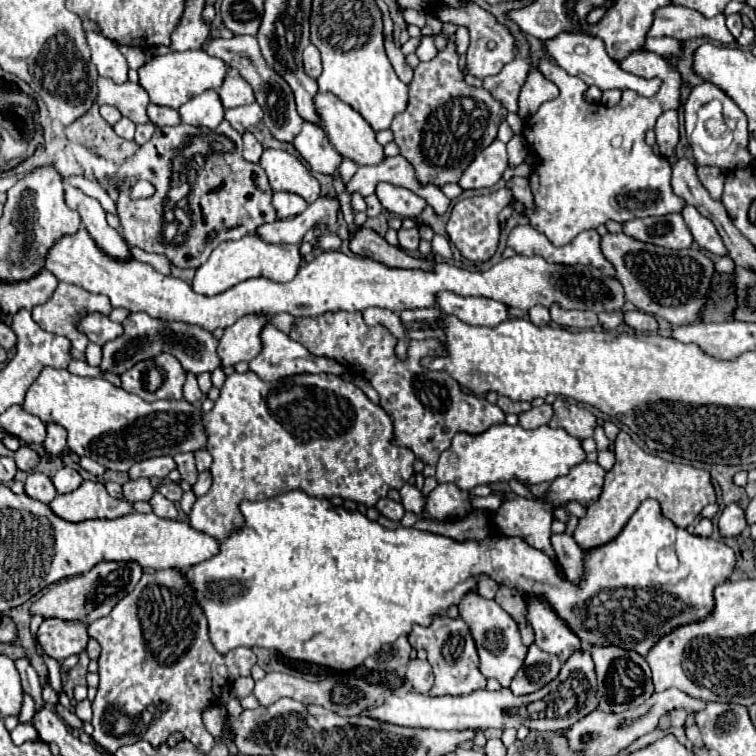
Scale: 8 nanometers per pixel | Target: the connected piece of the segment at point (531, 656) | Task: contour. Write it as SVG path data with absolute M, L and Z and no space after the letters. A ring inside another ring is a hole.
M536 644L528 648L528 656L524 660L524 666L514 676L510 690L514 694L530 694L546 686L550 680L558 676L562 662L556 654L540 650Z

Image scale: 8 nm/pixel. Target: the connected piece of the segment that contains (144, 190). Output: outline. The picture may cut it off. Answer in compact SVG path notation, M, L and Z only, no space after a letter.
M136 180L132 186L130 186L130 198L132 200L140 200L140 198L150 198L154 196L156 188L152 182L148 180Z

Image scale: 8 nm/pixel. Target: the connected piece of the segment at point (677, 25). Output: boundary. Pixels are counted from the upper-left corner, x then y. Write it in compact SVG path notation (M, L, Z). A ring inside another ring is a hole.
M668 4L654 12L654 22L646 34L648 36L672 36L676 40L710 38L716 42L732 44L734 36L728 32L724 20L726 20L724 14L718 14L708 20L708 18L702 18L696 10Z

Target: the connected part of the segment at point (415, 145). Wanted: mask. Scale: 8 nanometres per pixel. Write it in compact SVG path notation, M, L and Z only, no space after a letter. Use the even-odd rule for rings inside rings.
M448 40L446 48L440 50L434 60L420 62L418 68L414 70L414 80L410 82L408 106L402 114L396 114L392 122L394 142L400 146L400 154L406 156L418 170L418 180L440 188L446 182L456 182L462 176L462 170L476 158L476 154L480 154L486 146L490 146L490 142L494 142L498 126L502 118L506 118L508 114L504 104L498 102L488 90L466 84L458 62L460 58L454 40Z

